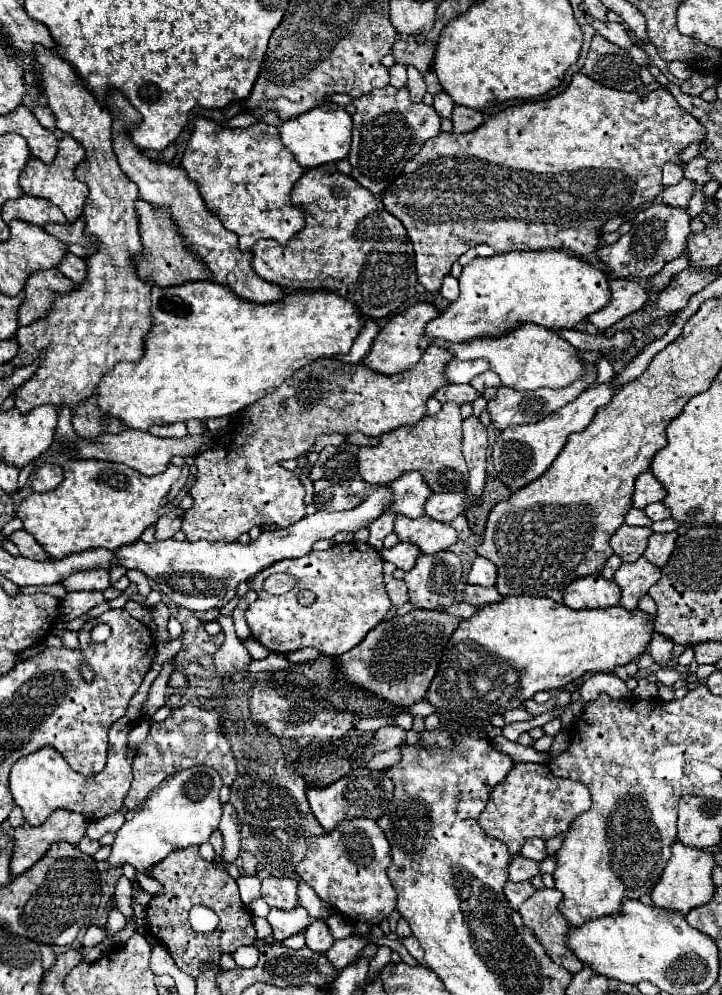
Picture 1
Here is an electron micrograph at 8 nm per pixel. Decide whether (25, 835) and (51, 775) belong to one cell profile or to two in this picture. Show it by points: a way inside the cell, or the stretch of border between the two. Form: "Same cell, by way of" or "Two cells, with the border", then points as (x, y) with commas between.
Two cells, with the border (25, 822), (33, 827), (40, 827), (57, 809), (81, 813), (81, 815), (88, 819), (88, 822)

